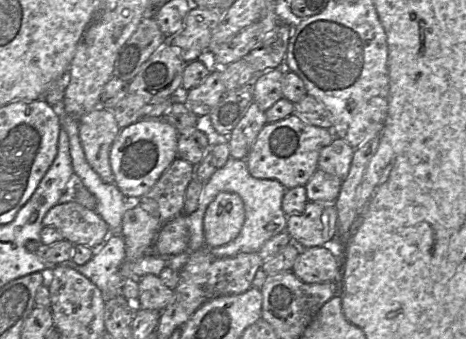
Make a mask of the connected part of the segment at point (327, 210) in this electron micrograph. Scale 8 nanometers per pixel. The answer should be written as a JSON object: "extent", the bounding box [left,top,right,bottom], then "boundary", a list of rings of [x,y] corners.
{"extent":[286,201,337,248],"boundary":[[[307,201],[299,213],[287,216],[286,232],[302,248],[328,246],[337,232],[334,202]]]}

